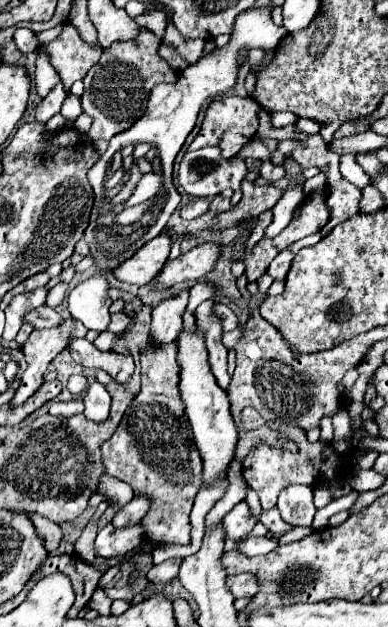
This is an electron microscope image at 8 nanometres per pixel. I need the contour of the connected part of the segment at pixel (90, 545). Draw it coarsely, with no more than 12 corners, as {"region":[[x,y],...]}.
{"region":[[99,504],[74,544],[74,553],[88,564],[97,556],[97,523],[109,504]]}

